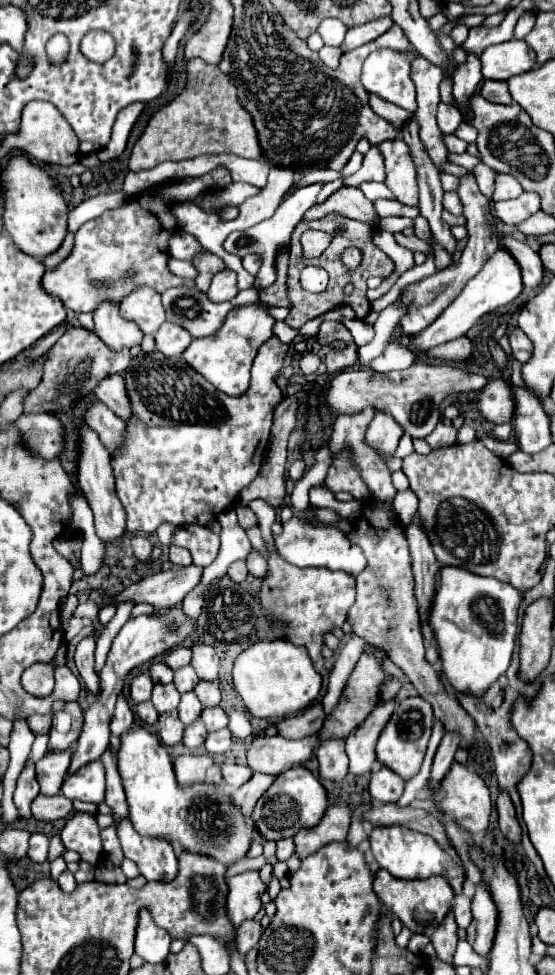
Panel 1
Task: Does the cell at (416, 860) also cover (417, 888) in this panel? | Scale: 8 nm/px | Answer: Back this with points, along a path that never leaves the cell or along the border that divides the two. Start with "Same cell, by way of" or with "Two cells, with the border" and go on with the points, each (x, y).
Two cells, with the border (381, 868), (386, 869), (390, 875), (398, 879), (427, 879), (434, 875), (442, 875), (450, 883), (455, 896)

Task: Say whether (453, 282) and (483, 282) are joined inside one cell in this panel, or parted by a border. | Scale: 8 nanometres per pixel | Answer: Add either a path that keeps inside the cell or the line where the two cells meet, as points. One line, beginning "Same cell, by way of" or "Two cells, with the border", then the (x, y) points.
Two cells, with the border (425, 329), (456, 300), (456, 297), (460, 296), (464, 287), (480, 272), (480, 269), (490, 260), (490, 257), (501, 248)

